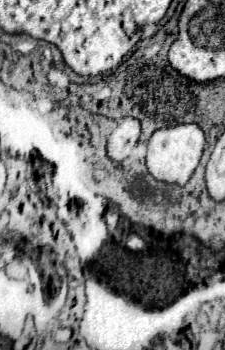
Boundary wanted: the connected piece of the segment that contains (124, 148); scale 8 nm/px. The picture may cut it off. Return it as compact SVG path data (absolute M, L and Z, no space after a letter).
M125 118L119 122L119 126L111 132L109 140L107 140L107 156L113 160L113 162L123 162L133 146L137 144L139 140L139 122L135 118Z

